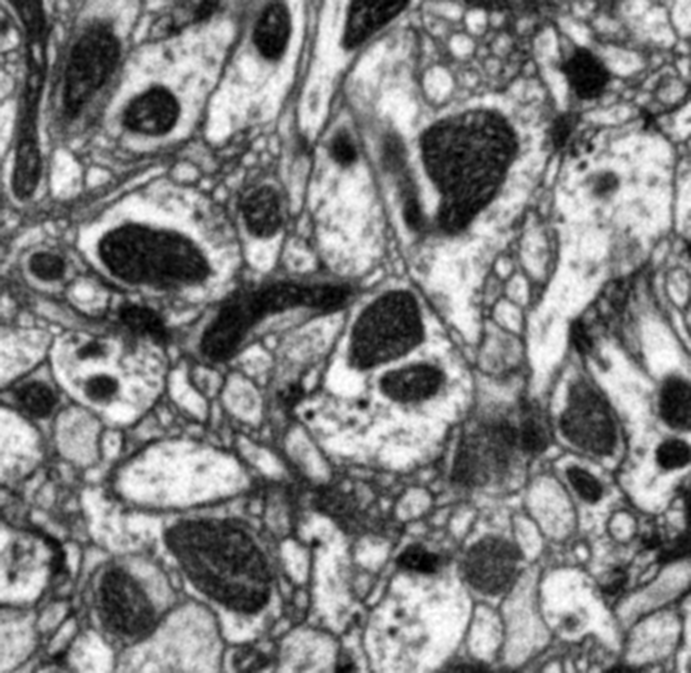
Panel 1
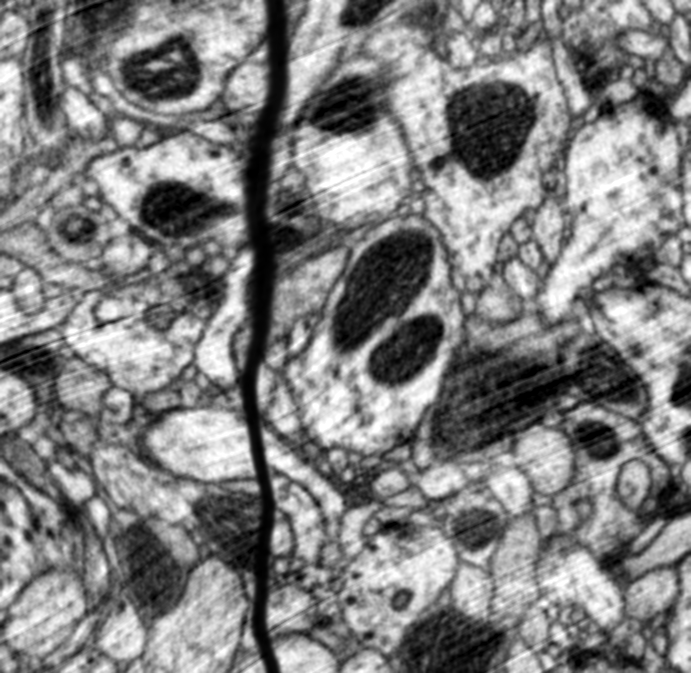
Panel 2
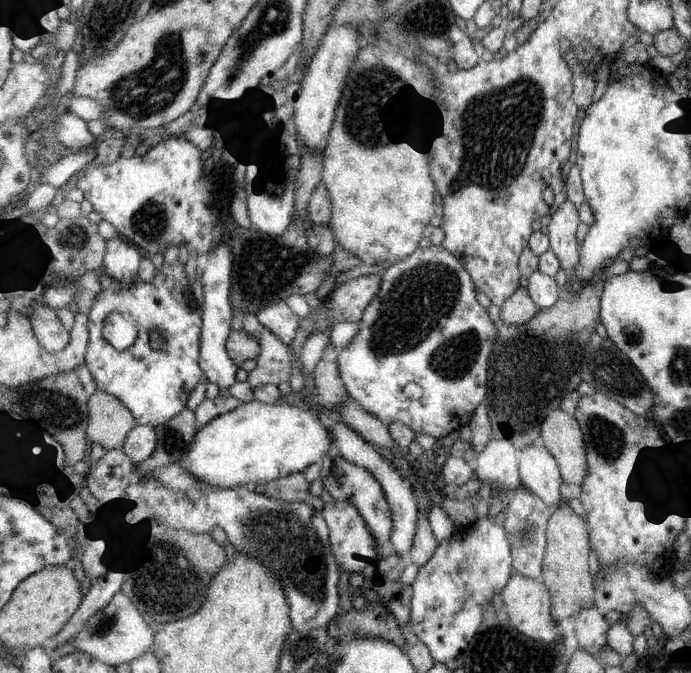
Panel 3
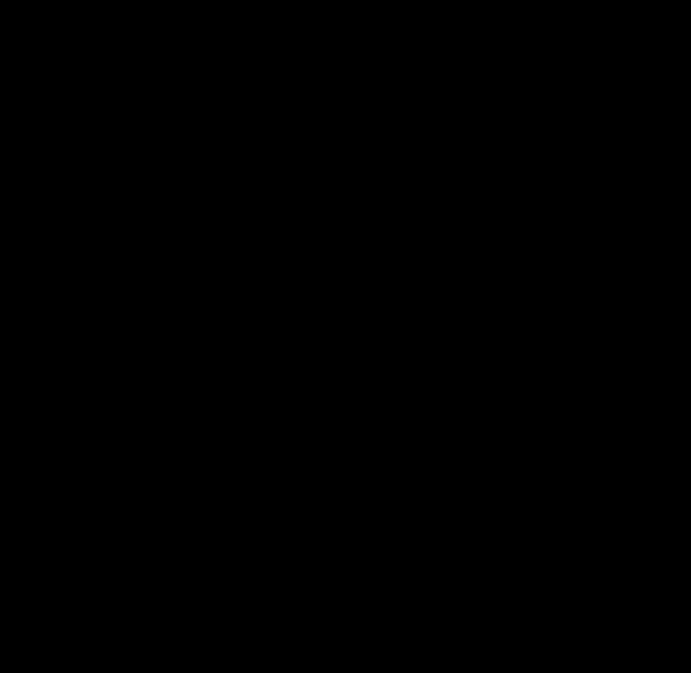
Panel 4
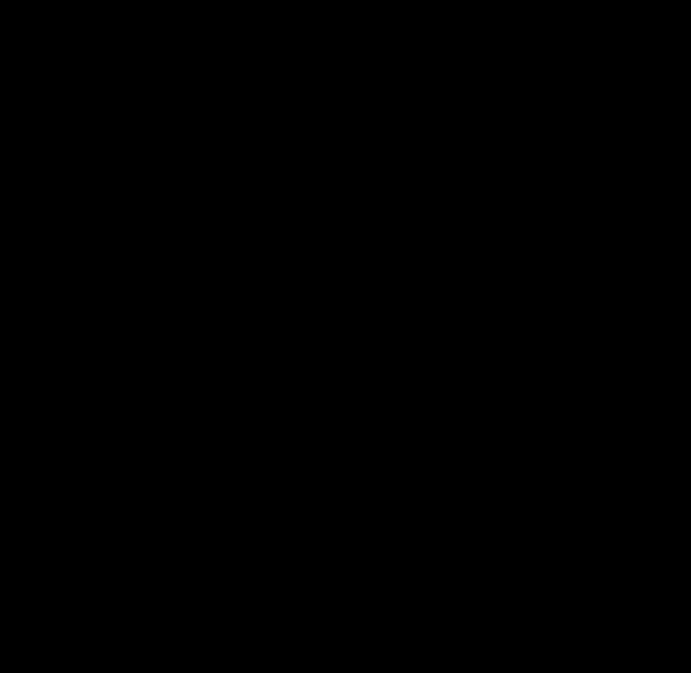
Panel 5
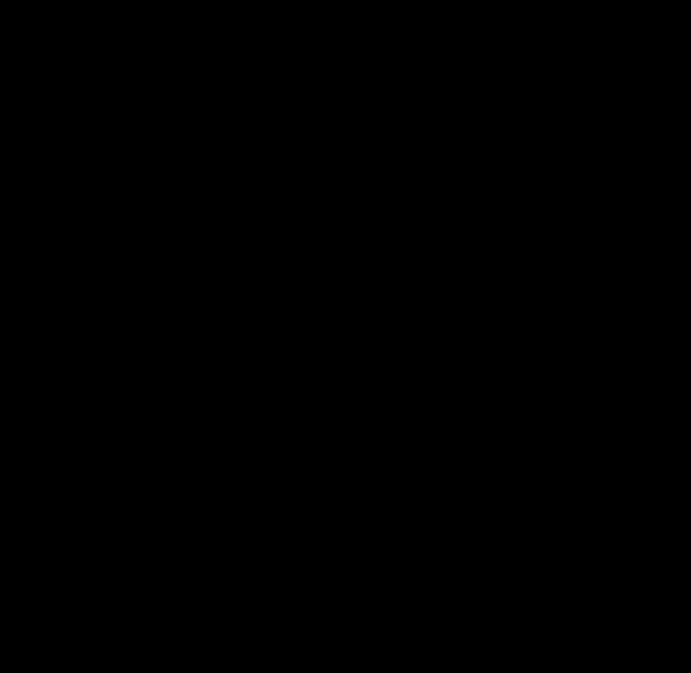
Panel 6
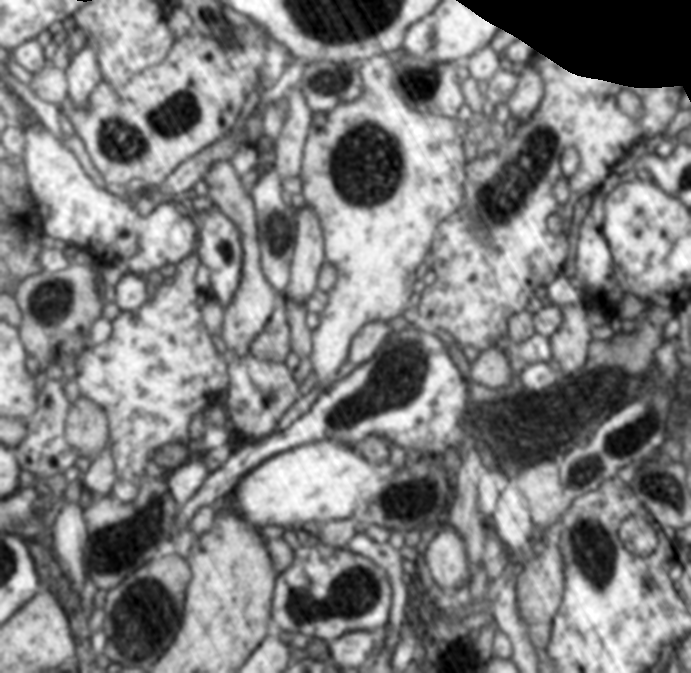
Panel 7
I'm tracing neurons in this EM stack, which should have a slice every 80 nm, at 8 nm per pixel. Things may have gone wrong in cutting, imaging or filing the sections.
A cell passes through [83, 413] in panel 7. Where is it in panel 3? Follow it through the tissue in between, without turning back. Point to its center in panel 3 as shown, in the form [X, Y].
[110, 422]

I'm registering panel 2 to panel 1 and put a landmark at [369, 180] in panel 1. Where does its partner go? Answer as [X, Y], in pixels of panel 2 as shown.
[384, 136]

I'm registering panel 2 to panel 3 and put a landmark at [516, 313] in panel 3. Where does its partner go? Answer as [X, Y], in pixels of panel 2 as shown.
[490, 301]

